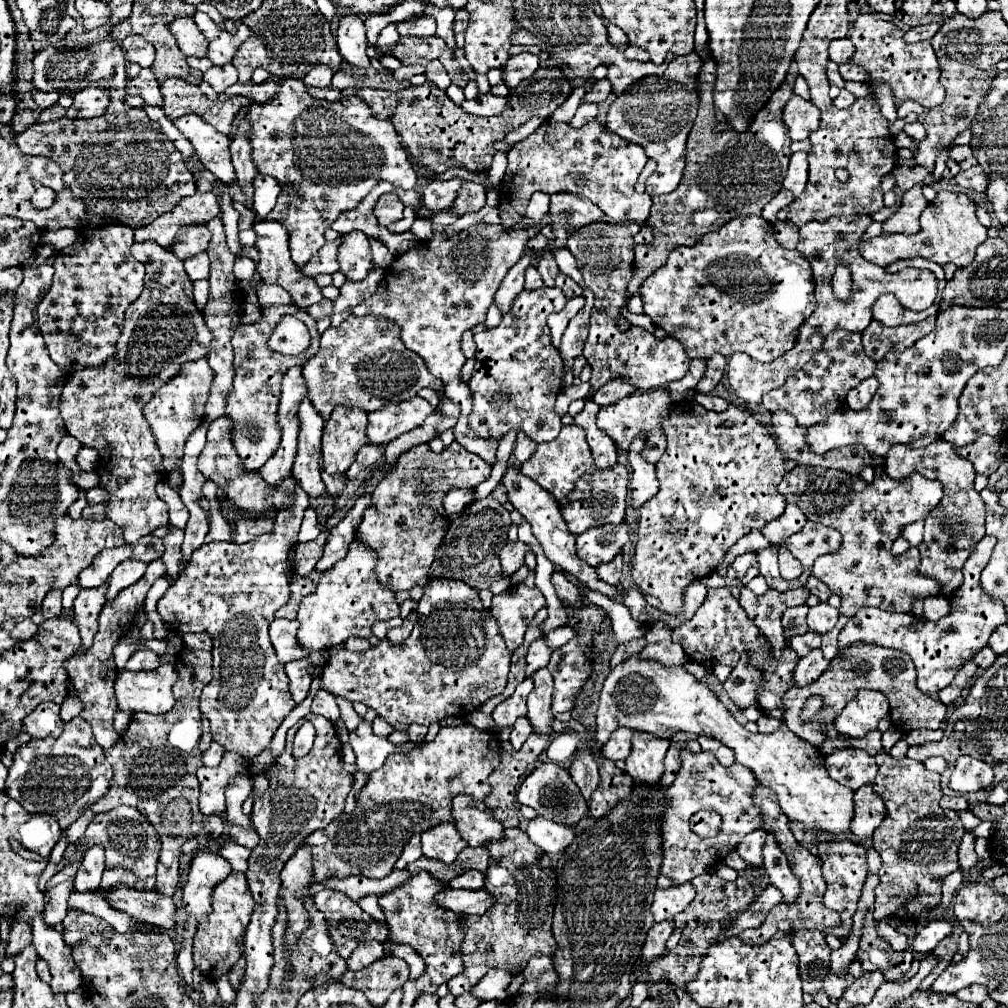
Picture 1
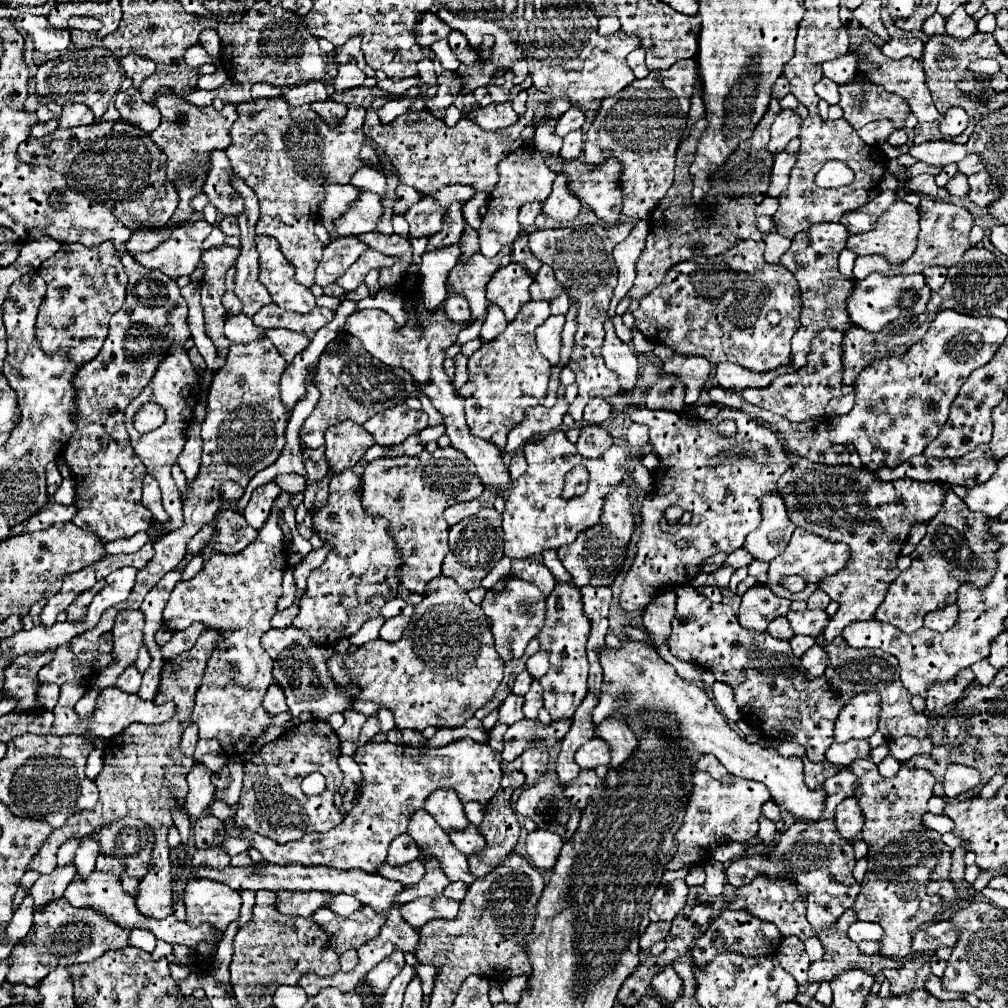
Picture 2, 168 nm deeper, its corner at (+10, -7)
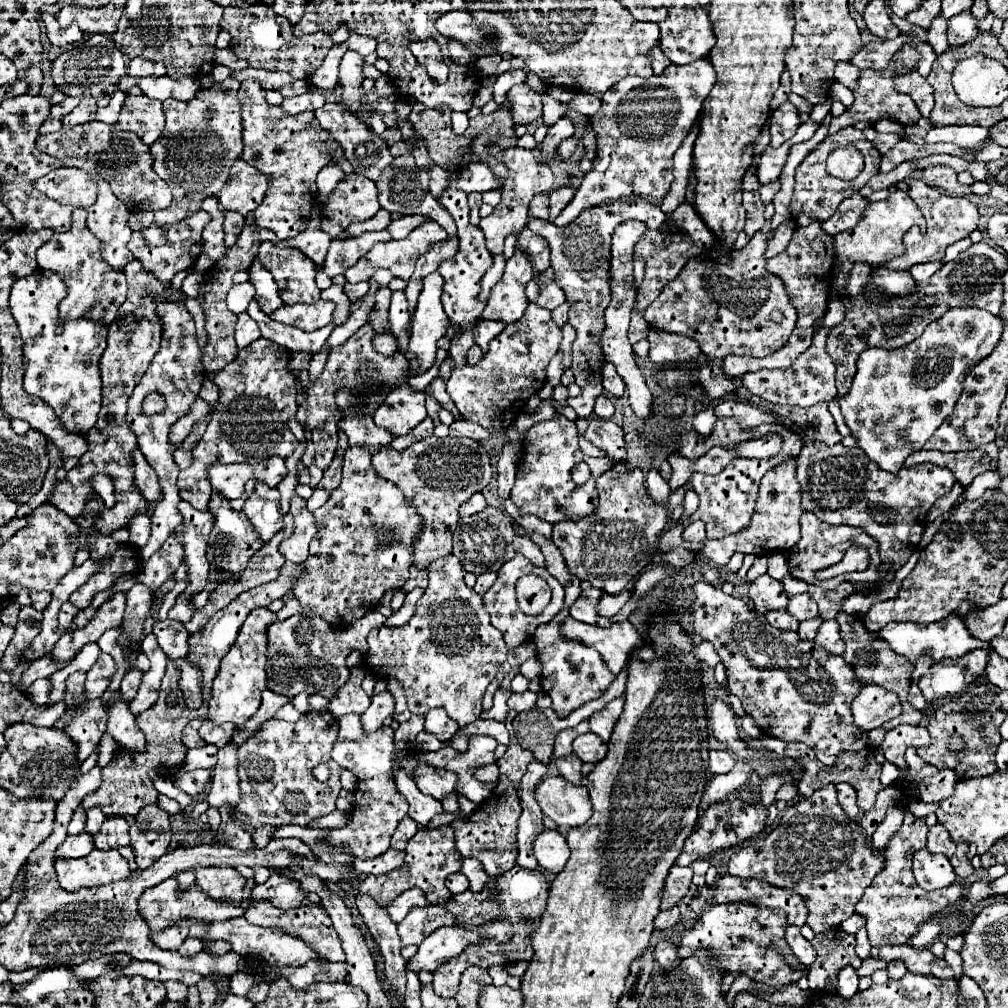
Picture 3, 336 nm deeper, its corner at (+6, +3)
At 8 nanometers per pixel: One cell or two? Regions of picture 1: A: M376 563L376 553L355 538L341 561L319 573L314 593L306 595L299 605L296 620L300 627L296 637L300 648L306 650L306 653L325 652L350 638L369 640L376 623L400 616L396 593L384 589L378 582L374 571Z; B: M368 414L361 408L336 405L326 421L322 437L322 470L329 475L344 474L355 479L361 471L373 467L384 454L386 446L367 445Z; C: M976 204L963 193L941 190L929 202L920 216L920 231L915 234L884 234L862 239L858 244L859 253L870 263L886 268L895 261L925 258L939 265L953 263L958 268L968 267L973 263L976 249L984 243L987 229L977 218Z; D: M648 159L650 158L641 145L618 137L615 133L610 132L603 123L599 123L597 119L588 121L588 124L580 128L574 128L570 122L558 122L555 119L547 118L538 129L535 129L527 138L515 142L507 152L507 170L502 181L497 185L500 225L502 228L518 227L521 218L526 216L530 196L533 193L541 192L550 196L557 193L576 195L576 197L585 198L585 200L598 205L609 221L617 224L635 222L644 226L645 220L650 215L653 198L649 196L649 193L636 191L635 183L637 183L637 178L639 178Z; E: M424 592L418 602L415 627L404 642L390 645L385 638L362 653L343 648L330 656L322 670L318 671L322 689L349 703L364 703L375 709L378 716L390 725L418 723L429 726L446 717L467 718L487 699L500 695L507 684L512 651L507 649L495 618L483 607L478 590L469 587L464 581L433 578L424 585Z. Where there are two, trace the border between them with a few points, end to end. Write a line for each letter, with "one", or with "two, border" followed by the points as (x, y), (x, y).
A: one
B: two, border (366, 445), (356, 453), (353, 462), (344, 474)
C: one
D: one
E: one

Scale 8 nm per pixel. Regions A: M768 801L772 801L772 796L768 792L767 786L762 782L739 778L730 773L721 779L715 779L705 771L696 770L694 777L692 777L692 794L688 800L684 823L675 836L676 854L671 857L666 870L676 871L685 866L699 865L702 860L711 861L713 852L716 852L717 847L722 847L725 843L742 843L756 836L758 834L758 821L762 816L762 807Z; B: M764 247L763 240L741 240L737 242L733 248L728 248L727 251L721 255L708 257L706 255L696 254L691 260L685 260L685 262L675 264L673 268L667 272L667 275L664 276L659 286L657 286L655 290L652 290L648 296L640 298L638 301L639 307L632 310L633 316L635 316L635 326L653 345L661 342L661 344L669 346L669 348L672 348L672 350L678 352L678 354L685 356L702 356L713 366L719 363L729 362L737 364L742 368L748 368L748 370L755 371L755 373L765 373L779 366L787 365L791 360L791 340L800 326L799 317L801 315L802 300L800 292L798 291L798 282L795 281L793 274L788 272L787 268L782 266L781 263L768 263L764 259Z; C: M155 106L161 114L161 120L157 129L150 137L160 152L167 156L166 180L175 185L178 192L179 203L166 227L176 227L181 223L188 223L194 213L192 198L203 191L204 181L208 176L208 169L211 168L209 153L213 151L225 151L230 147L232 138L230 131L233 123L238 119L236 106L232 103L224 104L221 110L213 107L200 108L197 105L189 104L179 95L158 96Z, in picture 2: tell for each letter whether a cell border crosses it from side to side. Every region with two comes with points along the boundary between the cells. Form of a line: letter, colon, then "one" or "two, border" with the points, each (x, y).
A: one
B: one
C: one

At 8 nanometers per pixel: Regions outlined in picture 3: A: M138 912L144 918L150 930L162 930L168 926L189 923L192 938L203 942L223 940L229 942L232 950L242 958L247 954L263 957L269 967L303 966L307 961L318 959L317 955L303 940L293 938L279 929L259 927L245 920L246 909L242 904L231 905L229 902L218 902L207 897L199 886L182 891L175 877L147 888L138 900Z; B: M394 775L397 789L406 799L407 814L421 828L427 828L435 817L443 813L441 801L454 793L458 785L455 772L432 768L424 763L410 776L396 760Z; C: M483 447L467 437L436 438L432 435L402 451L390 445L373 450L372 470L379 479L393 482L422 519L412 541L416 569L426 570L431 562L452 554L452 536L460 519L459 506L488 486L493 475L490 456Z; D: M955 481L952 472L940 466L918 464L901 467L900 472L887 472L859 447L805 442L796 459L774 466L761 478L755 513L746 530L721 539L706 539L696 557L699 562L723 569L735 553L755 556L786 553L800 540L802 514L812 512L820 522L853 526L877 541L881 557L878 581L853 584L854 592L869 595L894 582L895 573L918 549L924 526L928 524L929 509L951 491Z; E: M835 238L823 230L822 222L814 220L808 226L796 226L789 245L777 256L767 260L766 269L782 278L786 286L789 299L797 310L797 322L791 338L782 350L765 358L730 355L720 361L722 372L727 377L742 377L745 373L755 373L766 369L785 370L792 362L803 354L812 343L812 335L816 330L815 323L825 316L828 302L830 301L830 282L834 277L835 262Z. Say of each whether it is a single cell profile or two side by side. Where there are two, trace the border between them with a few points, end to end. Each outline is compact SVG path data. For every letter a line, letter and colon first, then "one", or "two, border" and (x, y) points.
A: two, border (243, 916), (239, 915), (213, 921), (205, 921), (187, 916), (181, 918), (176, 924)
B: two, border (413, 776), (412, 778), (416, 786), (423, 793), (440, 801)
C: one
D: two, border (796, 459), (795, 476), (799, 486), (800, 504), (805, 511)
E: one

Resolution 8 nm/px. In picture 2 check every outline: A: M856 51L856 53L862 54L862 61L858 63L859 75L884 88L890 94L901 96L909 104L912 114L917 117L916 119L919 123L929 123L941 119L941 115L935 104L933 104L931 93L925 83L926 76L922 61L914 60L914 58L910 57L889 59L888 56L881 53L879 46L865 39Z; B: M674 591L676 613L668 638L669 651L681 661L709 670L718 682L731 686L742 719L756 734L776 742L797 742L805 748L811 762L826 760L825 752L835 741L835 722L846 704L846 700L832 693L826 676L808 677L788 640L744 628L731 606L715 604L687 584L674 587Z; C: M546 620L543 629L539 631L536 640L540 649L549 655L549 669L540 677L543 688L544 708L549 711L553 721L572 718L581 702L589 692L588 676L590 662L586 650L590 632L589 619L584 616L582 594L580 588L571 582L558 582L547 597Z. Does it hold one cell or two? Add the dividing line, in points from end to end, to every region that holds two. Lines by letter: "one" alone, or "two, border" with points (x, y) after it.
A: one
B: one
C: one

